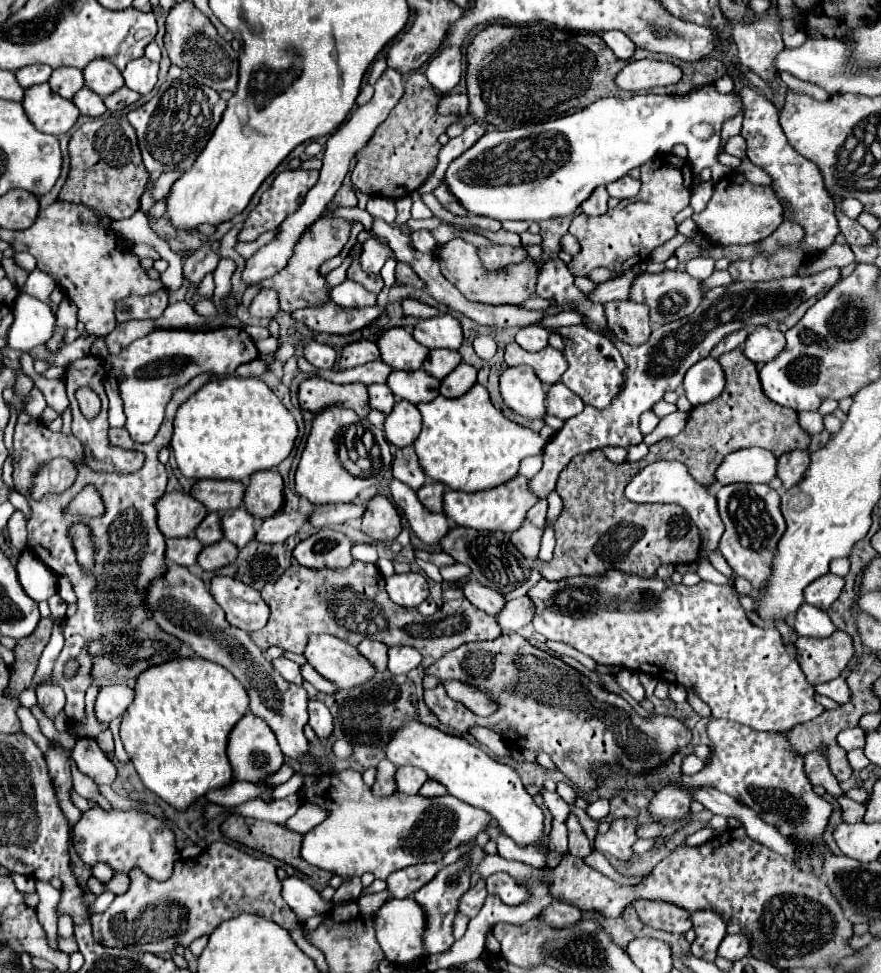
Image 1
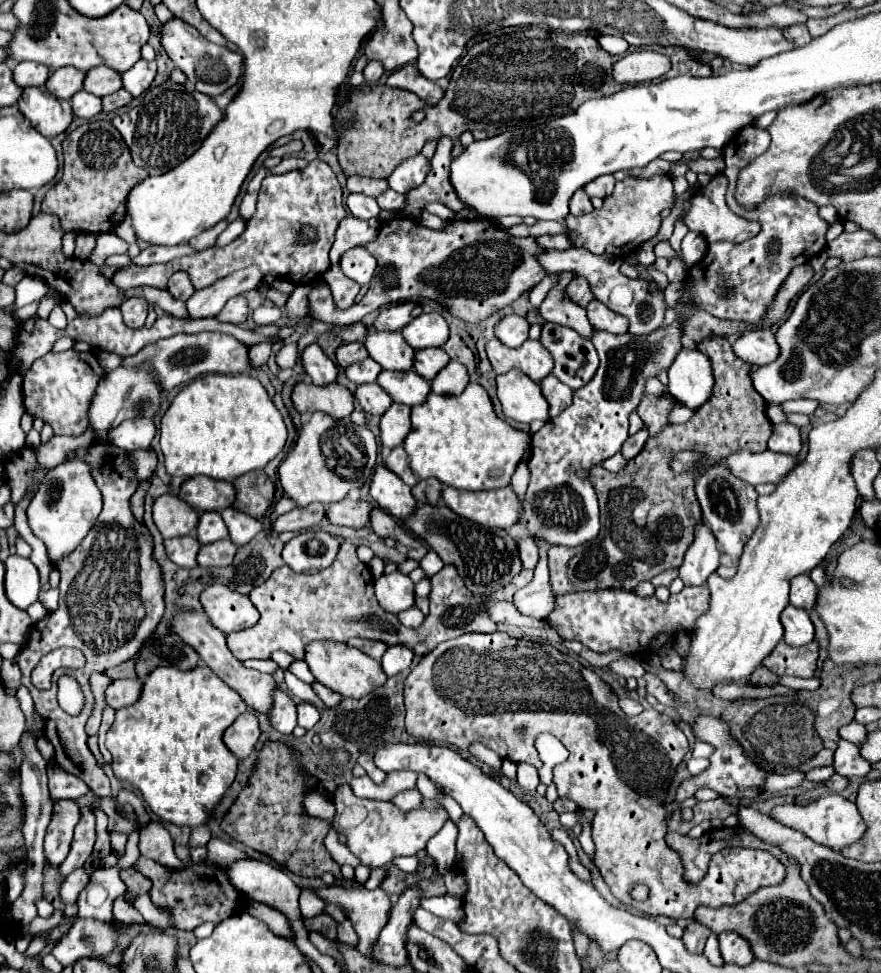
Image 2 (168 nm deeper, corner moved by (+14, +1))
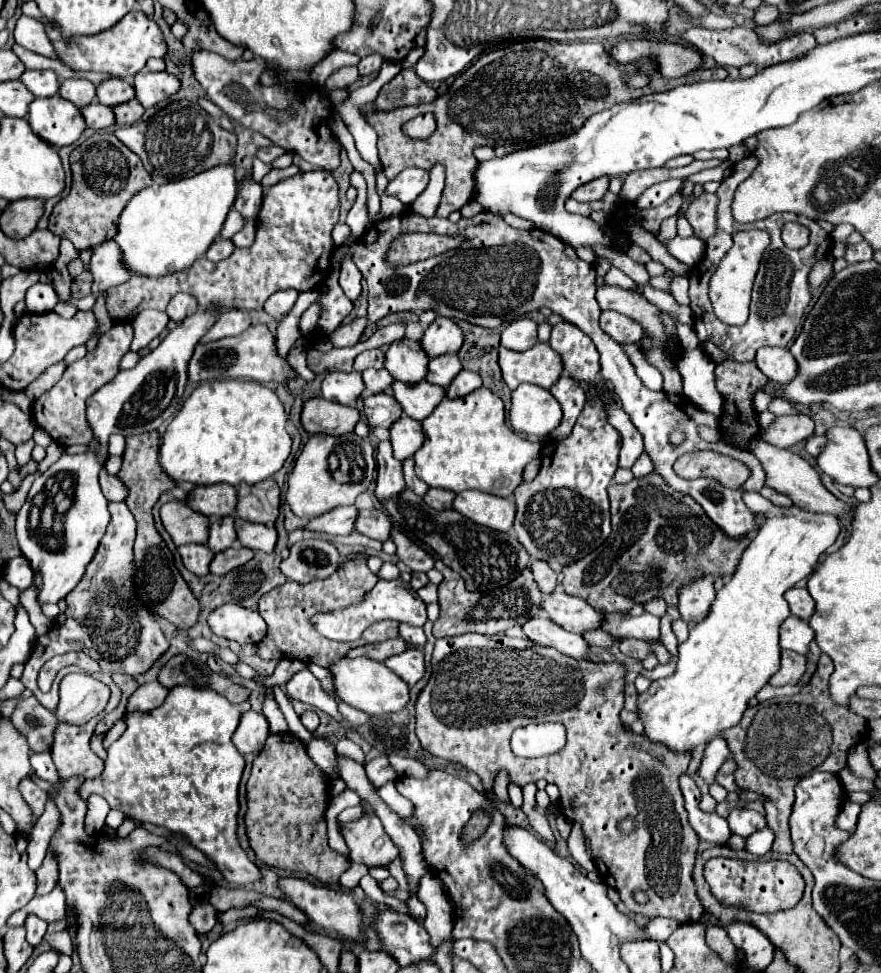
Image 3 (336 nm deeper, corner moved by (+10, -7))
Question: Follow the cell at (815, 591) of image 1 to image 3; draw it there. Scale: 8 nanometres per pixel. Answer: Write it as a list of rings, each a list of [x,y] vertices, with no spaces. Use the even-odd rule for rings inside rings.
[[[790,588],[786,594],[784,594],[788,606],[790,606],[790,612],[802,620],[808,620],[814,612],[814,600],[812,596],[808,594],[806,588]]]

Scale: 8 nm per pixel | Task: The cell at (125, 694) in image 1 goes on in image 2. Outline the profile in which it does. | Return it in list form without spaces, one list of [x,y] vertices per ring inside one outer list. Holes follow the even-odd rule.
[[[114,680],[108,690],[104,692],[106,696],[106,704],[114,710],[122,708],[122,706],[128,706],[132,702],[138,700],[140,696],[140,682],[138,680]]]

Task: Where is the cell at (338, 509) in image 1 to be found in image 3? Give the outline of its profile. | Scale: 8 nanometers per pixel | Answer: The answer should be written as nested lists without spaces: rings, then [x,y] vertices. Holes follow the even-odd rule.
[[[380,508],[360,510],[358,520],[356,520],[356,532],[384,542],[390,538],[390,530],[392,530],[392,524],[384,510],[380,510]]]

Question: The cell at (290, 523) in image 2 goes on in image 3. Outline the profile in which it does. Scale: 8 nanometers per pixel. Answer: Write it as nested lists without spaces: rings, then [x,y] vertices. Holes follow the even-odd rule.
[[[338,506],[314,520],[308,522],[308,530],[326,532],[326,534],[350,534],[354,532],[354,522],[358,516],[356,506]]]

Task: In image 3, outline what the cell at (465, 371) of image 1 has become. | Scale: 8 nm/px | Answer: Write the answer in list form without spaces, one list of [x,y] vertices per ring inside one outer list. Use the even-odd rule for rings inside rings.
[[[462,370],[452,380],[452,384],[446,388],[446,396],[448,398],[460,398],[460,396],[466,396],[466,394],[474,392],[480,386],[482,386],[482,378],[478,374],[472,374],[470,370]]]

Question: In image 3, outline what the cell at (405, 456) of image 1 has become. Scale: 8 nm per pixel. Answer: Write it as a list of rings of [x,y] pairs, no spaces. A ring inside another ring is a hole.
[[[412,458],[404,460],[404,480],[406,480],[406,486],[408,486],[414,494],[424,496],[424,494],[428,492],[428,484],[422,482],[422,480],[414,474],[414,460],[412,460]]]

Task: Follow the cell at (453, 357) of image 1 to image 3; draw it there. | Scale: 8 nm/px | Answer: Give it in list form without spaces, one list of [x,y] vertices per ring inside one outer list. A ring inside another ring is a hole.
[[[456,354],[438,356],[438,358],[430,360],[430,370],[428,370],[426,380],[448,388],[460,370],[462,370],[462,366],[460,366],[460,358]]]

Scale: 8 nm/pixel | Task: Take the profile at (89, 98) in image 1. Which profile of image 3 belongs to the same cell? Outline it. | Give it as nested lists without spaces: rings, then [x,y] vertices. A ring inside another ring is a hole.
[[[94,100],[92,104],[88,104],[88,106],[80,108],[80,112],[82,112],[82,116],[84,116],[84,120],[86,120],[88,128],[104,130],[104,128],[110,128],[112,124],[116,124],[112,108],[108,108],[108,106],[100,104],[98,100]]]

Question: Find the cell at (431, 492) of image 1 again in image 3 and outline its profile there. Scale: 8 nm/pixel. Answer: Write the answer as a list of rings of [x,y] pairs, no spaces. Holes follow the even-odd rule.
[[[430,488],[428,494],[424,496],[424,502],[428,506],[432,506],[434,510],[450,510],[452,508],[452,500],[454,500],[454,492],[450,490],[442,490],[442,488]]]

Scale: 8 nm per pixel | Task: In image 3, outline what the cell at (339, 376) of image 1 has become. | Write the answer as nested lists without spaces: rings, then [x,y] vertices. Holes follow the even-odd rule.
[[[368,368],[362,372],[362,378],[366,382],[366,388],[370,394],[376,394],[376,392],[388,392],[392,388],[392,374],[388,374],[386,368],[382,370],[376,370],[376,368]]]

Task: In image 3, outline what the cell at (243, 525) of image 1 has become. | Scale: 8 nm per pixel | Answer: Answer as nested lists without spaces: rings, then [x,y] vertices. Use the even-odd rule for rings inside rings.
[[[236,518],[236,534],[240,544],[244,544],[250,550],[260,550],[260,552],[274,552],[278,534],[274,526],[266,526],[266,524],[254,524],[254,522],[246,522]]]

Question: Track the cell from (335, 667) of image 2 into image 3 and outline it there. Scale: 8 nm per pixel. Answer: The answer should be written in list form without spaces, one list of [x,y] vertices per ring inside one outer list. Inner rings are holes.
[[[340,658],[330,666],[334,674],[334,686],[342,702],[370,714],[370,716],[380,716],[380,714],[392,714],[400,712],[404,704],[410,700],[410,688],[408,684],[396,676],[384,662],[368,660],[368,658]]]

